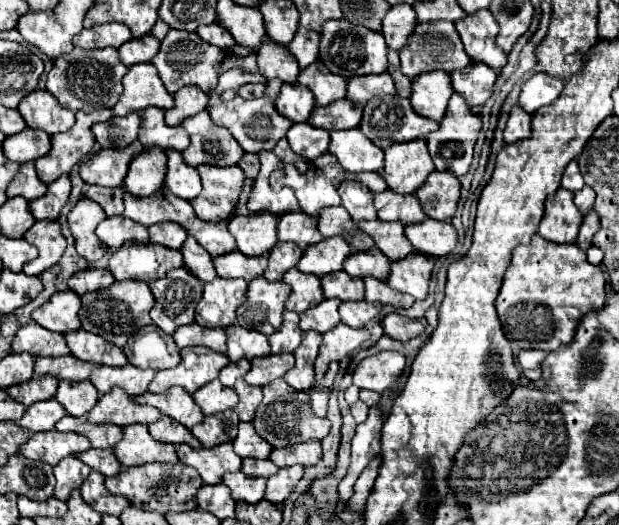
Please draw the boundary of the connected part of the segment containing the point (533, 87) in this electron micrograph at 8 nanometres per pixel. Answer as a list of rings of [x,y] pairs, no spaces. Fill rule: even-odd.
[[[547,72],[533,74],[523,84],[523,90],[521,90],[521,96],[519,96],[519,106],[523,110],[529,110],[529,114],[533,114],[541,106],[551,104],[561,94],[563,84],[565,84],[563,78],[555,78]]]

